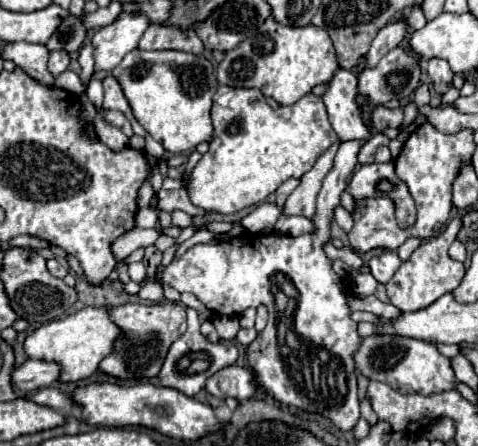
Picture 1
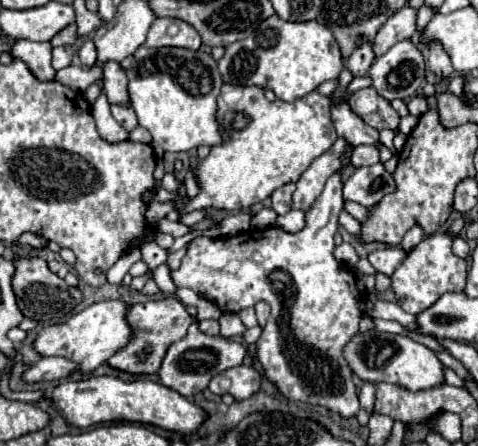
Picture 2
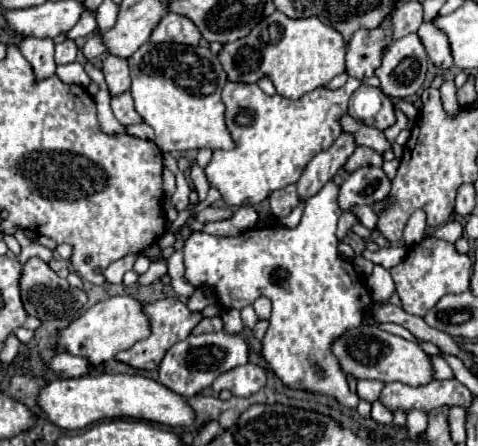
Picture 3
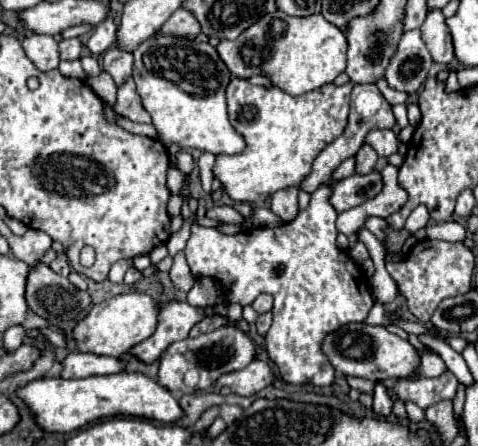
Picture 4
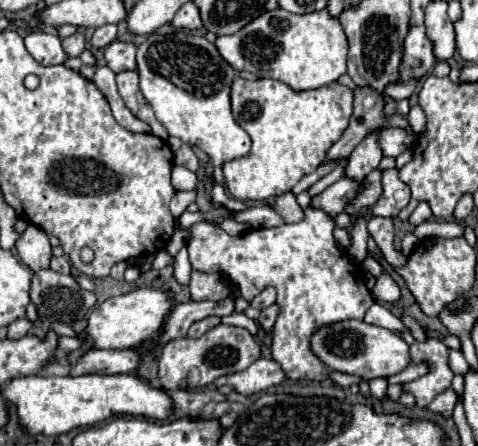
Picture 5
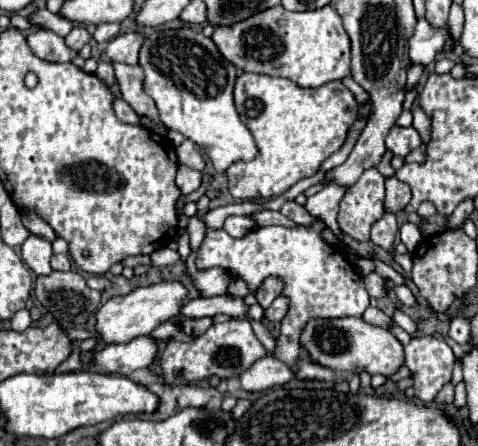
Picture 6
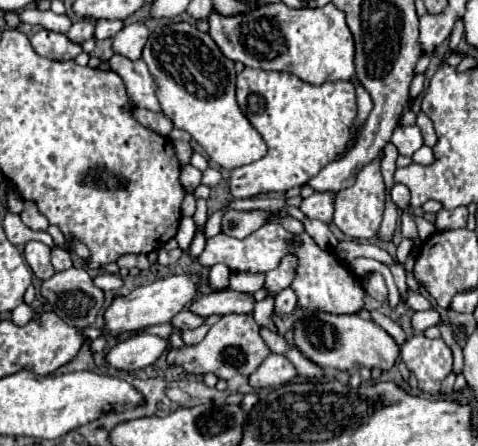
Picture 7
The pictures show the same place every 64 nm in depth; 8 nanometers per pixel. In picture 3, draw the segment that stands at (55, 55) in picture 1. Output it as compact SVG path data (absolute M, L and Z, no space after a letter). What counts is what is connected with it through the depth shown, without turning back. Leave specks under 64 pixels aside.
M64 40L56 46L56 64L68 64L74 62L78 54L78 46L74 40Z

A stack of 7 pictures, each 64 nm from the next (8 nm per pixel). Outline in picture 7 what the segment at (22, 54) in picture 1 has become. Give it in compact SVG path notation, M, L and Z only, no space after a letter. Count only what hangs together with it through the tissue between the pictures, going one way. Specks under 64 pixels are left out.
M50 30L36 32L30 38L30 42L32 42L32 48L48 60L74 60L82 52L82 46L68 40L66 34L58 34Z

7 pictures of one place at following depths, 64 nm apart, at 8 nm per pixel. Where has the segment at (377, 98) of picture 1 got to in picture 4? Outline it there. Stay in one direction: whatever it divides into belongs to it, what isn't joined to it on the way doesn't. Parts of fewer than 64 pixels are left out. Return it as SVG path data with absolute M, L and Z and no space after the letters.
M420 30L404 32L396 56L390 60L390 66L386 70L386 82L396 90L412 94L424 84L432 62L434 60L424 46Z

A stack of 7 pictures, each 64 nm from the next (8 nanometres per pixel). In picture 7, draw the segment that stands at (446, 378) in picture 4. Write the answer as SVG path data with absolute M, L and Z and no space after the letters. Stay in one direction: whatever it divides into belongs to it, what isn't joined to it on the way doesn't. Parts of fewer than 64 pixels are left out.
M414 334L400 348L400 358L418 378L418 386L426 392L438 392L440 382L452 370L452 350L442 338L430 340L424 334Z

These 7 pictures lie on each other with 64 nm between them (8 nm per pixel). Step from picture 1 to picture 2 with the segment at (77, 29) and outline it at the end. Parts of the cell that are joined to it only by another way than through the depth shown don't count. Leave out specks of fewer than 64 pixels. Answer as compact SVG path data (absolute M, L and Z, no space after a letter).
M76 24L66 26L64 30L60 30L60 32L50 40L50 44L52 44L52 46L66 46L66 44L74 44L74 40L76 40Z

